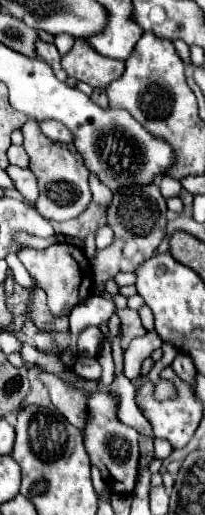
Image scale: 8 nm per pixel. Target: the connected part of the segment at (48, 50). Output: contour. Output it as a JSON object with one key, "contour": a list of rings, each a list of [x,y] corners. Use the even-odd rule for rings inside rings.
{"contour":[[[37,39],[37,53],[45,63],[51,65],[51,69],[53,69],[53,73],[55,73],[55,77],[59,81],[67,79],[67,73],[61,67],[61,55],[59,55],[59,51],[57,51],[57,47],[53,43],[45,43],[45,41]]]}

